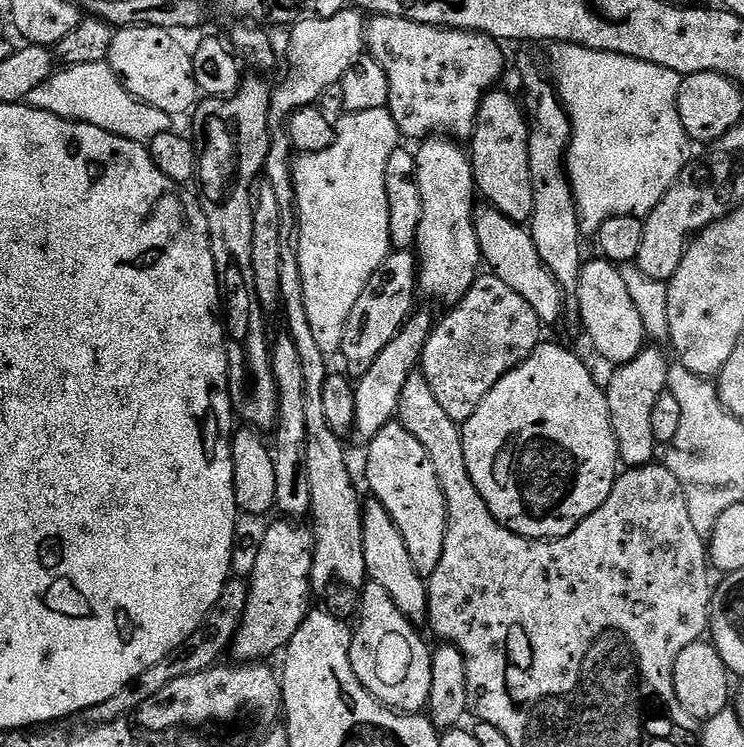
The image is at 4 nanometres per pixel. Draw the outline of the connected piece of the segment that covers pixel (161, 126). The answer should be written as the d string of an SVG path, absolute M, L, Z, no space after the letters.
M106 62L64 66L53 71L52 76L42 82L42 86L30 90L26 103L29 108L46 110L64 120L93 124L98 126L98 130L118 134L142 145L147 145L149 140L158 138L158 134L166 134L174 128L173 117L168 116L166 110L158 110L158 106L150 106L130 94L118 74L114 74L114 70Z

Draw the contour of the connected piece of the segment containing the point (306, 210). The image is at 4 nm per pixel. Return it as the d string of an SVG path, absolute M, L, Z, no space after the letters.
M387 108L350 112L341 117L340 121L335 121L335 136L326 150L297 155L292 165L292 185L296 191L294 207L298 221L296 257L302 274L306 318L310 318L310 330L314 330L319 349L328 358L339 353L346 318L350 318L350 310L354 310L358 294L366 290L370 274L374 274L374 270L378 270L380 263L388 257L392 239L386 198L386 162L402 144L398 126Z

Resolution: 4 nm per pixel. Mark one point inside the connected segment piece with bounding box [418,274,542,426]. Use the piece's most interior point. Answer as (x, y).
(491, 331)

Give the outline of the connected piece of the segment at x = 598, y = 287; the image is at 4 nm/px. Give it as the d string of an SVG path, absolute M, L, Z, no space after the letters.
M603 258L595 259L589 259L580 269L580 281L576 284L574 299L580 307L580 320L588 331L588 340L596 347L597 354L609 360L612 366L619 366L638 358L646 346L642 317L630 298L620 268Z

